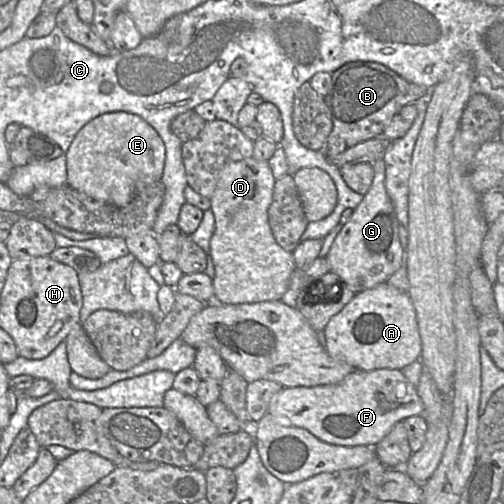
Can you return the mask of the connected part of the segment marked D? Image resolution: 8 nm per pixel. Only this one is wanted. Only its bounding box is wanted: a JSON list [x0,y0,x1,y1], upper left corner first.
[210,157,296,305]

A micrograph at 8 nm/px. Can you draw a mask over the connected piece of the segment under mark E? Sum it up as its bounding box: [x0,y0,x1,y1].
[67,111,165,207]

